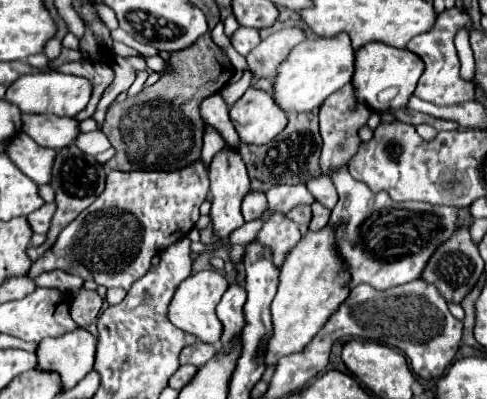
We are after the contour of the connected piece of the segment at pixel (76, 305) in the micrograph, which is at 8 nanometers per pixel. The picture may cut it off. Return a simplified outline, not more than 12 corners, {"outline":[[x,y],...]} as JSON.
{"outline":[[77,290],[71,316],[81,328],[97,320],[103,298],[95,290]]}

